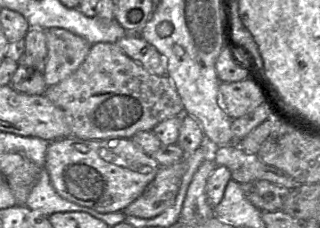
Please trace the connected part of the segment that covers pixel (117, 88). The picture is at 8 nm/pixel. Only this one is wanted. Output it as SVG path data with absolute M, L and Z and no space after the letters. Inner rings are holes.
M101 42L91 45L89 54L87 55L83 63L79 66L79 68L58 84L47 86L44 95L46 95L47 98L57 107L59 107L65 114L70 127L71 136L86 140L103 140L110 138L131 139L139 131L152 131L153 128L162 121L171 117L182 116L184 113L182 100L168 76L158 76L151 73L141 64L128 57L121 49L116 46L116 44L107 42Z

